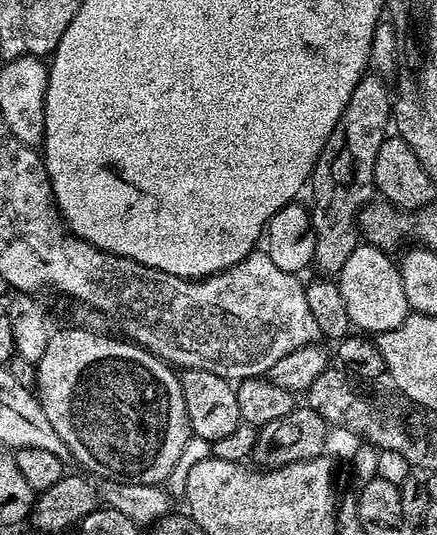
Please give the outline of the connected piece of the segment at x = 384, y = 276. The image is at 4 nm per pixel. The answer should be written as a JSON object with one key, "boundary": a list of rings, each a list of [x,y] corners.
{"boundary":[[[360,243],[348,255],[347,262],[336,275],[351,324],[370,335],[389,333],[410,314],[398,266],[389,257],[391,256],[383,249]]]}

